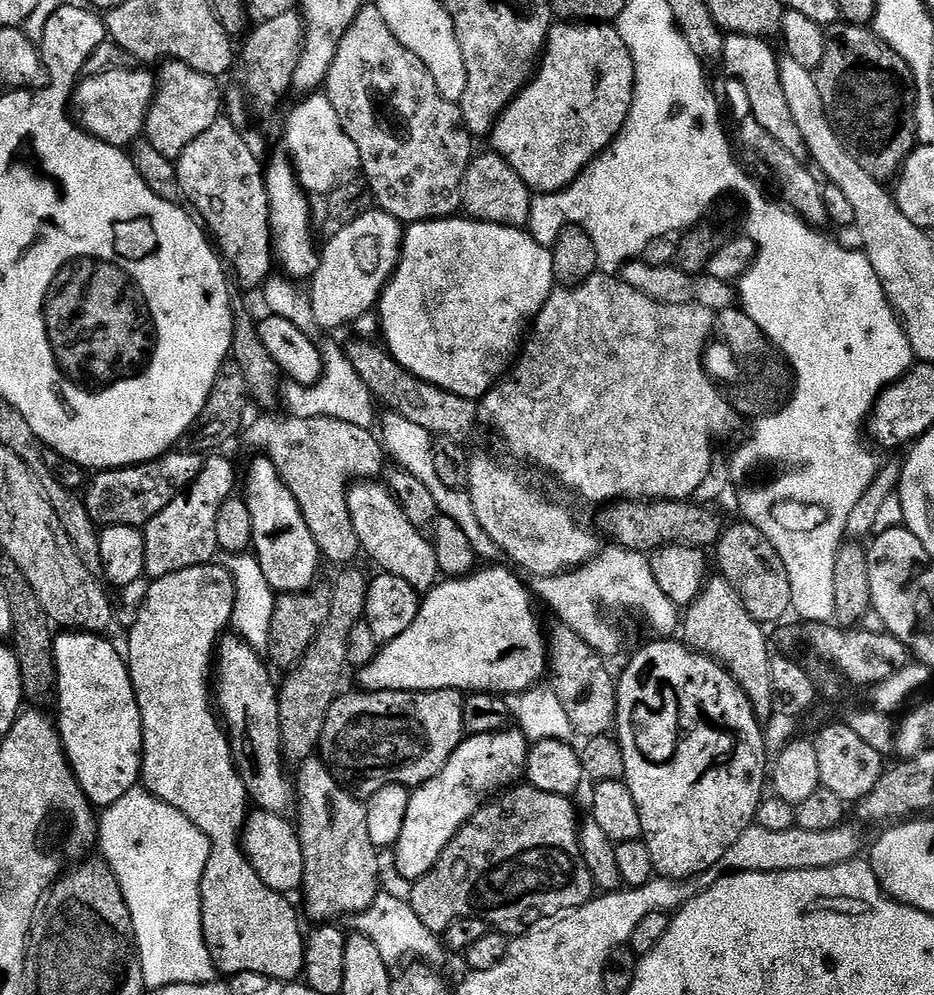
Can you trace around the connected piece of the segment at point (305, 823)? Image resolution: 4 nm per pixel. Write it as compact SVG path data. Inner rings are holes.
M309 758L299 765L295 770L296 780L294 776L294 800L298 805L300 804L300 824L298 820L298 831L300 834L300 846L302 848L302 862L304 863L304 883L302 885L302 893L304 892L304 900L308 903L308 916L312 922L324 922L329 918L336 918L332 916L340 916L343 912L347 914L355 914L360 912L363 908L368 908L370 902L374 902L374 898L378 895L378 889L380 884L380 868L376 865L376 856L378 856L378 850L370 842L370 836L366 830L366 814L364 813L365 805L359 804L346 789L343 788L341 781L337 777L332 775L332 771L328 769L327 764L319 758Z

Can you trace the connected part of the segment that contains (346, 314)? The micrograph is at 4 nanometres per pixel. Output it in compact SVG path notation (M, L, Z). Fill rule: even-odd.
M369 210L362 213L354 222L337 227L328 240L324 252L319 253L317 270L310 279L312 289L307 289L307 296L312 305L314 319L322 330L340 328L343 324L352 326L360 316L373 311L380 293L391 279L398 263L402 243L402 224L390 214L381 210Z

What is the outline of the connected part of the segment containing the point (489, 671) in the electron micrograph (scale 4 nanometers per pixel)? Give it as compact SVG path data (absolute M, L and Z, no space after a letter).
M484 566L459 578L444 578L427 589L410 630L387 641L372 661L359 669L359 687L366 692L384 693L453 688L463 694L511 694L524 693L539 685L546 676L546 636L543 631L540 633L540 624L532 609L534 596L524 580L520 581L508 569L500 567Z

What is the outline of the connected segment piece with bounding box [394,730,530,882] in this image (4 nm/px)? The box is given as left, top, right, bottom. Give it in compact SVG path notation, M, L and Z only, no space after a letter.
M510 731L464 738L456 749L447 753L440 773L409 795L402 834L394 849L396 872L402 879L407 882L422 879L438 862L442 850L454 839L456 831L480 809L480 805L493 794L507 789L515 781L512 779L523 773L530 744L521 731Z

